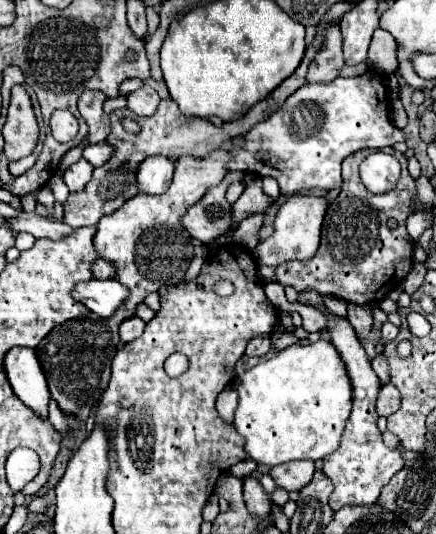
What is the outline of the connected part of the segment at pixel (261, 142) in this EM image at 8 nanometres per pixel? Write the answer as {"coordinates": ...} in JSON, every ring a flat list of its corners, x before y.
{"coordinates":[[365,72,357,78,337,78,329,84,305,84,297,92,293,92,285,104,269,116,269,120,263,120,261,124,253,126,247,134,243,134,245,144,237,146,231,140,221,144,221,148,231,156,227,162,227,170,241,170,251,172,261,178,269,176,275,178,279,184,281,194,299,194,299,192,311,192,311,190,333,190,341,186,341,162,365,148,381,150,385,146,393,146,397,142,405,142,407,134,399,130,391,116,389,116,389,100,385,100,385,86,379,74]]}

